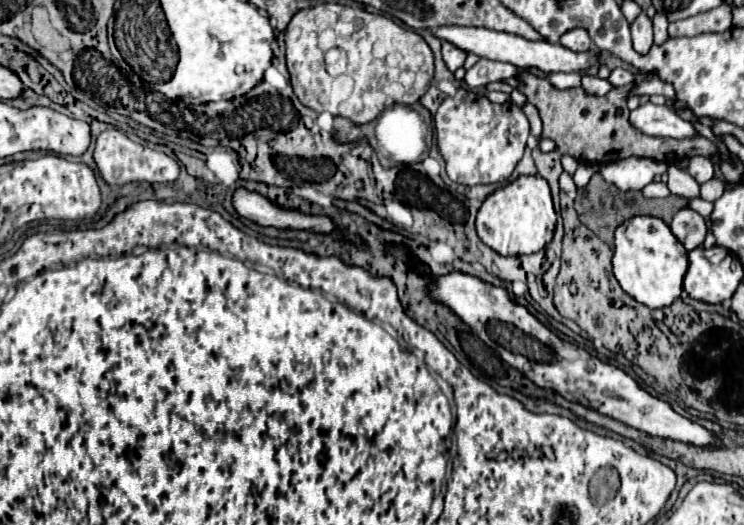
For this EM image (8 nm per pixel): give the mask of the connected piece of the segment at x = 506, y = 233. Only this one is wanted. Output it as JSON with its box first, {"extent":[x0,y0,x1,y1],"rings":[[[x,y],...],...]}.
{"extent":[476,175,556,257],"rings":[[[522,175],[506,187],[496,189],[482,203],[476,217],[478,237],[496,253],[504,257],[528,255],[540,251],[550,243],[556,229],[556,211],[552,205],[552,195],[548,183],[540,175]]]}

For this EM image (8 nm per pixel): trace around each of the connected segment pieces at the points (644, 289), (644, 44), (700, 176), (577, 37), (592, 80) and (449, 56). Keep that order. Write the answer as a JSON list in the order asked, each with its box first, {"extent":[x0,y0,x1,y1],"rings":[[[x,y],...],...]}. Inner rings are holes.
[{"extent":[612,217,688,309],"rings":[[[632,217],[616,229],[612,265],[614,277],[632,299],[650,309],[660,309],[672,305],[682,293],[682,281],[688,269],[688,251],[662,219]]]},{"extent":[630,11,652,55],"rings":[[[642,11],[636,21],[630,25],[632,31],[632,47],[638,55],[646,55],[652,47],[652,21]]]},{"extent":[688,155,714,183],"rings":[[[696,155],[696,157],[690,159],[688,173],[690,173],[698,183],[706,183],[706,181],[710,181],[712,175],[714,175],[714,165],[712,165],[712,161],[710,161],[708,157]]]},{"extent":[560,29,592,51],"rings":[[[574,29],[574,31],[568,31],[562,35],[560,45],[570,49],[570,51],[588,51],[592,41],[584,29]]]},{"extent":[582,75,614,95],"rings":[[[586,75],[586,77],[582,79],[582,87],[584,87],[584,91],[588,91],[590,95],[604,95],[604,93],[612,91],[614,85],[612,85],[610,81],[600,79],[600,77],[590,77],[590,75]]]},{"extent":[442,43,466,71],"rings":[[[442,43],[442,59],[444,59],[444,63],[446,63],[446,67],[450,69],[450,71],[456,71],[456,69],[460,69],[462,65],[464,65],[464,59],[466,59],[466,53],[464,51],[460,51],[458,47],[454,47],[452,43]]]}]

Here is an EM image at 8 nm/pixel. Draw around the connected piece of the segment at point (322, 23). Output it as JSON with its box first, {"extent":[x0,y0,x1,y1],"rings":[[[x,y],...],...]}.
{"extent":[286,3,434,125],"rings":[[[322,3],[312,9],[298,11],[292,17],[286,31],[286,63],[288,59],[290,81],[302,105],[316,113],[328,111],[334,117],[346,117],[356,125],[374,121],[386,107],[394,103],[414,105],[428,91],[434,79],[434,55],[418,33],[402,29],[384,15],[340,3]]]}

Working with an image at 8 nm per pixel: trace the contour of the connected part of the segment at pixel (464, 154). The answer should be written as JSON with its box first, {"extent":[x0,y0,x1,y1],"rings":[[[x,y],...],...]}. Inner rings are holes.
{"extent":[436,89,530,185],"rings":[[[458,89],[454,97],[446,97],[442,101],[442,105],[436,111],[436,143],[440,149],[440,155],[446,161],[446,173],[452,181],[460,183],[460,185],[490,185],[490,183],[500,183],[504,179],[510,179],[514,167],[518,165],[518,161],[524,155],[526,149],[526,139],[530,135],[530,125],[528,119],[524,115],[524,111],[520,107],[516,107],[514,103],[490,103],[486,97],[476,95],[470,89]]]}

